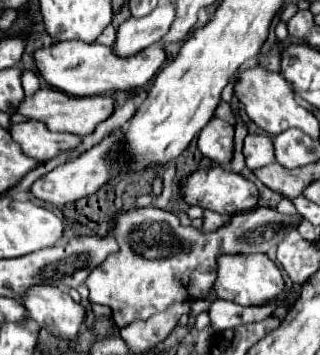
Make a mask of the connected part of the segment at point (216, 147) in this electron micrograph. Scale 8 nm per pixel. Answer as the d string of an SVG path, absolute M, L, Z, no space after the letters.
M213 117L201 129L197 145L199 145L199 151L207 159L229 167L231 159L233 159L233 127L225 121Z

